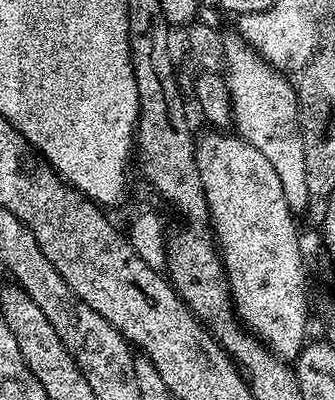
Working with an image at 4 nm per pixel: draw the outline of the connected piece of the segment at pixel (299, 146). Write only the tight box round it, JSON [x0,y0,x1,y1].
[224,38,312,212]

